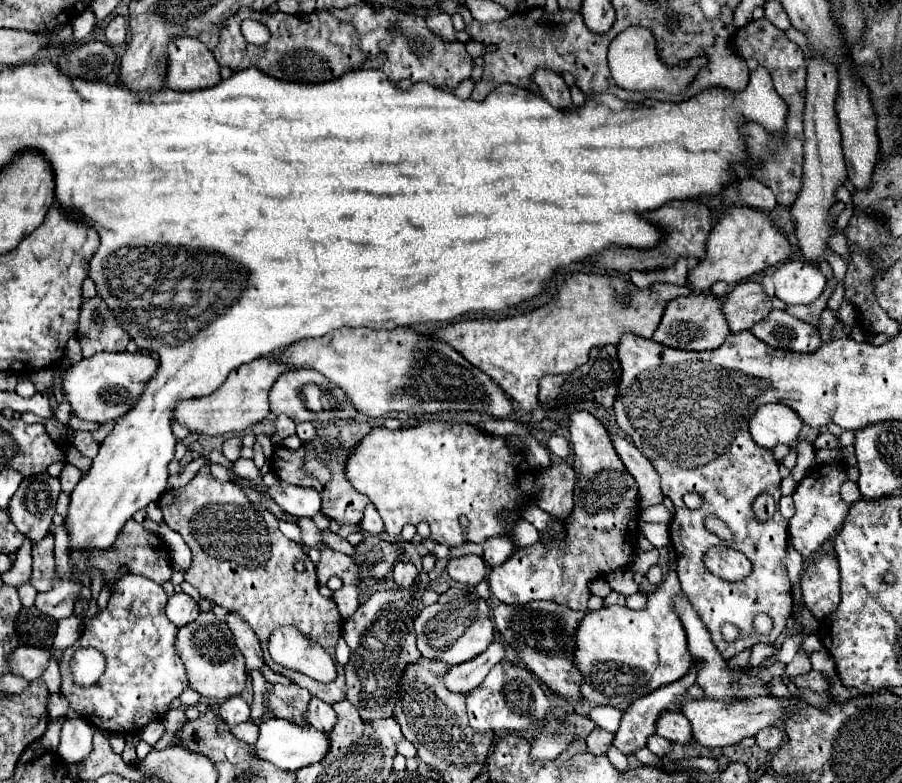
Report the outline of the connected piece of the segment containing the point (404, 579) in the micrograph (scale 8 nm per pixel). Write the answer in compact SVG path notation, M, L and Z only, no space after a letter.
M395 562L393 580L399 586L409 586L415 580L415 576L417 576L417 568L411 562Z

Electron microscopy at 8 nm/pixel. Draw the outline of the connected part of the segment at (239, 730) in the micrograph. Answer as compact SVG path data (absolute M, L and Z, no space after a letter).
M248 721L231 727L231 732L237 739L253 745L258 738L259 727Z

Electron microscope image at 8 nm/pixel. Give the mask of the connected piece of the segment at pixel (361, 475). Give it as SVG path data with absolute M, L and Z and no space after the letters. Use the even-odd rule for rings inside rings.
M425 420L419 426L401 430L387 430L383 426L371 428L345 462L345 478L375 504L389 536L397 538L405 524L427 520L431 524L433 540L447 546L461 546L465 540L479 544L491 536L501 536L505 528L499 522L499 514L503 510L523 508L529 502L535 490L535 474L537 470L527 466L525 456L521 452L517 456L517 452L505 444L505 438L485 436L471 424L437 420ZM459 516L469 518L469 532L461 530Z

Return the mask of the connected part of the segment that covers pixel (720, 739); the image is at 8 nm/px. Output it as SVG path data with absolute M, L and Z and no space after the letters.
M755 696L755 698L735 698L731 702L715 702L711 698L701 700L685 700L681 704L681 712L689 718L693 738L709 748L715 746L729 746L737 744L745 736L755 736L759 730L775 724L783 714L785 708L777 702L775 696Z

